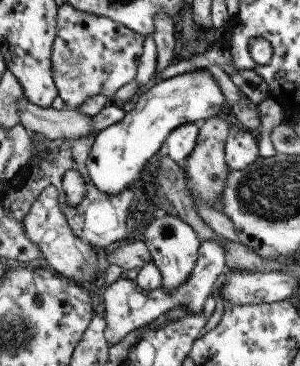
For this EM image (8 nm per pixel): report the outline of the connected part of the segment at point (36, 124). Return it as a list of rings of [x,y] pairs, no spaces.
[[[22,96],[17,103],[19,123],[34,134],[49,140],[79,138],[93,132],[91,119],[80,112],[64,107],[56,110],[42,108]]]

